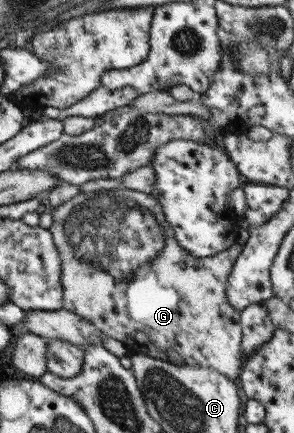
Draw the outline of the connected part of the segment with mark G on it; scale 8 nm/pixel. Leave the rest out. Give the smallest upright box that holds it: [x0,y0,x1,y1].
[48,186,243,381]

